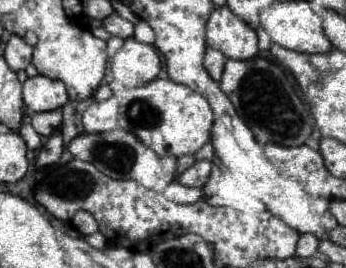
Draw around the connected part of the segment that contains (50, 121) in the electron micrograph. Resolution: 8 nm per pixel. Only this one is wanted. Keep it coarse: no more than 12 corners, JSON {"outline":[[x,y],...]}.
{"outline":[[62,111],[32,113],[32,125],[50,137],[62,121]]}

